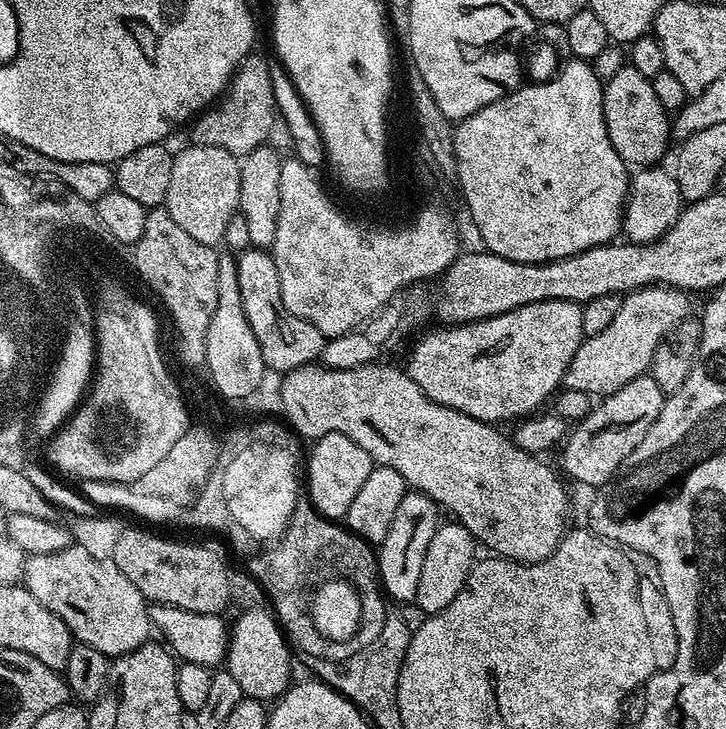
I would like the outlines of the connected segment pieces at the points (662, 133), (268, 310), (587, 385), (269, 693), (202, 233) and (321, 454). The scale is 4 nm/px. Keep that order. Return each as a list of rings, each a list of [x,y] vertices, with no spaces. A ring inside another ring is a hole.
[[[625,66],[614,78],[603,81],[604,121],[614,150],[629,166],[656,166],[668,152],[668,140],[673,139],[670,114],[658,102],[651,79],[631,66]]]
[[[248,248],[236,256],[236,265],[242,310],[246,310],[246,322],[250,322],[254,338],[258,338],[258,350],[262,350],[265,369],[269,373],[283,374],[319,361],[324,354],[326,337],[318,326],[310,326],[310,322],[286,310],[286,302],[282,302],[282,285],[278,283],[278,266],[274,266],[271,251]]]
[[[663,286],[627,293],[622,299],[622,310],[618,310],[610,326],[599,334],[585,336],[578,346],[574,358],[570,358],[563,387],[586,390],[593,398],[603,398],[614,394],[614,390],[622,390],[626,382],[634,382],[634,378],[645,375],[651,369],[658,342],[662,342],[664,335],[678,322],[689,319],[688,300],[689,293]]]
[[[267,607],[252,608],[233,623],[228,637],[226,671],[234,674],[249,700],[275,702],[288,691],[293,683],[290,645],[276,617]]]
[[[189,143],[187,147],[173,155],[174,170],[170,170],[170,190],[166,190],[163,207],[190,238],[223,245],[226,226],[240,207],[240,160],[218,146]]]
[[[335,432],[334,434],[326,434],[321,436],[319,440],[315,441],[311,445],[312,457],[307,457],[306,466],[308,462],[308,492],[306,492],[307,499],[311,500],[312,507],[320,513],[321,516],[328,517],[329,520],[339,521],[341,518],[347,517],[348,511],[350,510],[350,502],[354,502],[354,497],[357,496],[358,490],[362,490],[362,485],[365,484],[366,478],[370,478],[370,470],[374,467],[374,462],[370,458],[370,454],[366,454],[366,450],[362,450],[362,446],[358,446],[358,442],[350,442],[350,438],[346,438],[346,434],[341,432]]]

